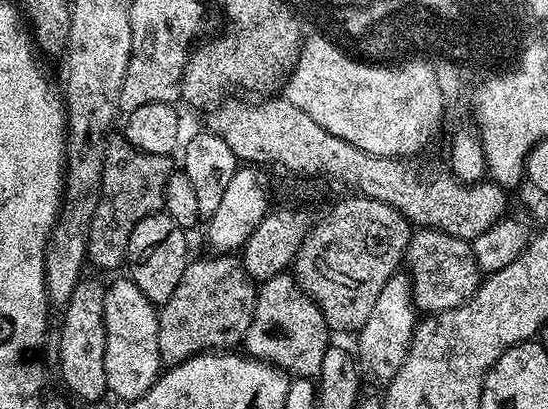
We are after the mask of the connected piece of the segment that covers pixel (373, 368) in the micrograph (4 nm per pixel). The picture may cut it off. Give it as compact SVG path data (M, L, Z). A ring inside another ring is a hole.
M396 272L391 275L379 293L379 298L372 305L371 316L361 326L357 338L356 357L359 366L366 375L369 374L380 384L387 384L403 368L403 360L407 360L409 347L413 344L413 331L419 321L419 311L413 304L413 285L409 282L408 273Z

